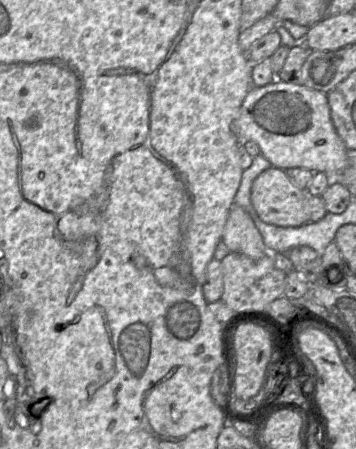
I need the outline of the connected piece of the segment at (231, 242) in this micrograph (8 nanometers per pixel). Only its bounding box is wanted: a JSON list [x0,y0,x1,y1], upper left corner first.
[221,205,267,260]

